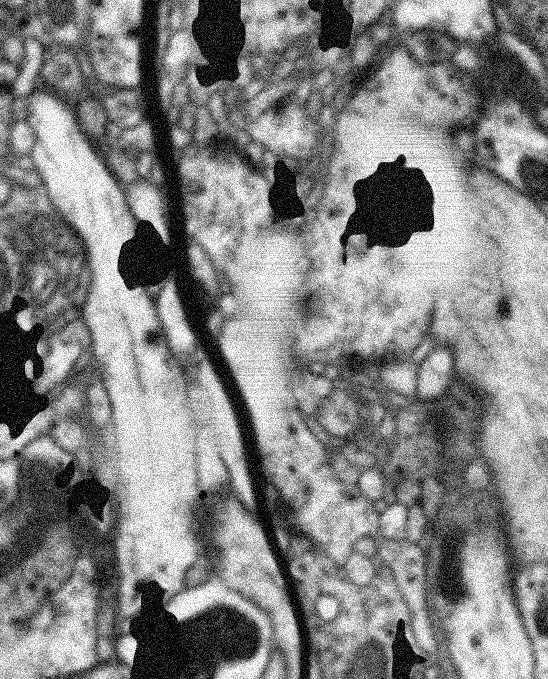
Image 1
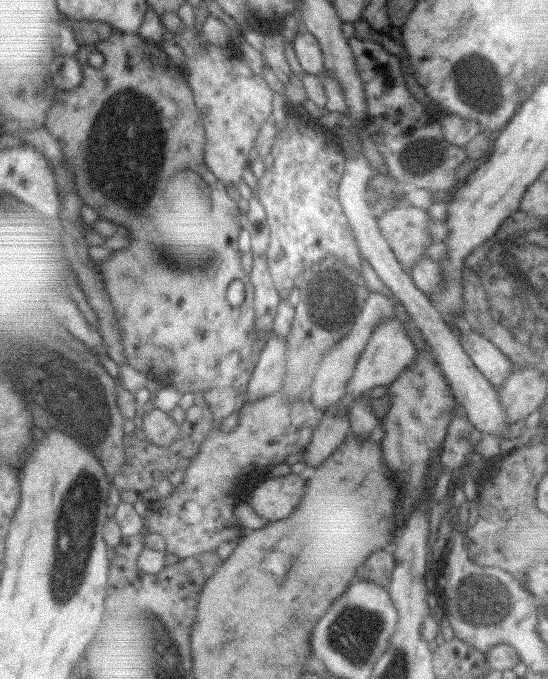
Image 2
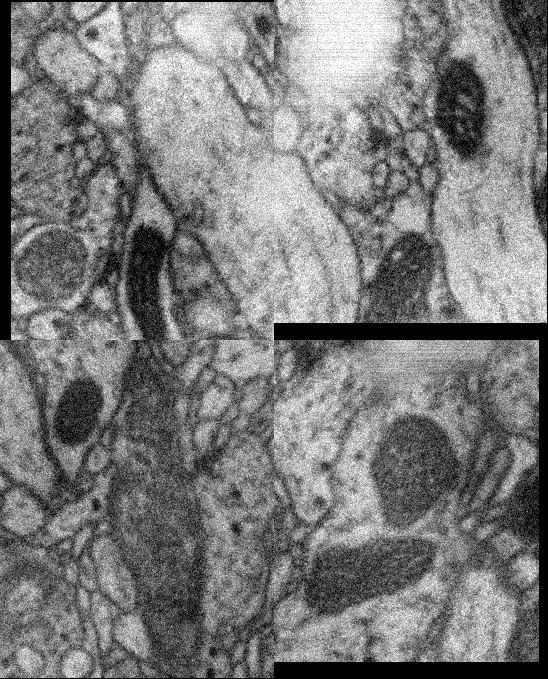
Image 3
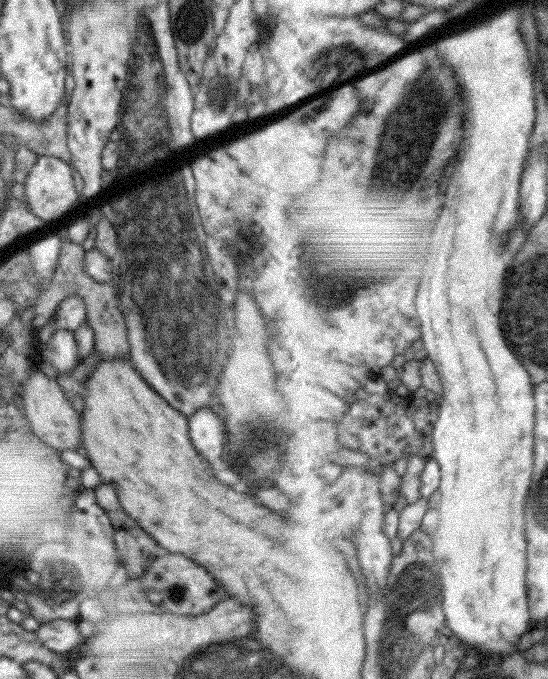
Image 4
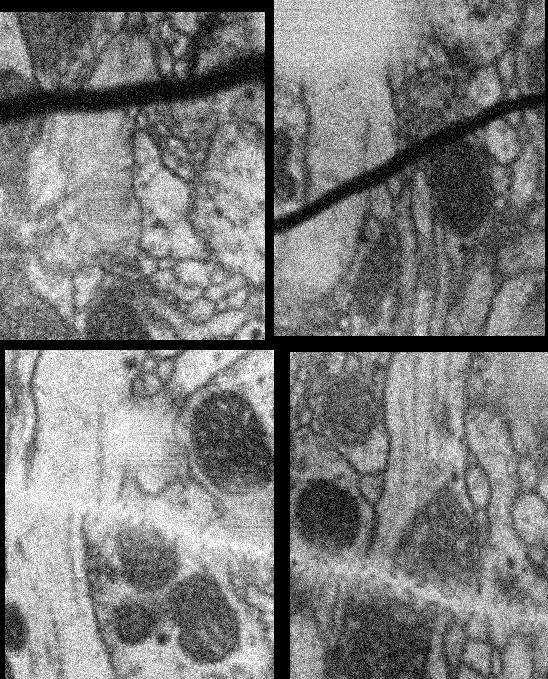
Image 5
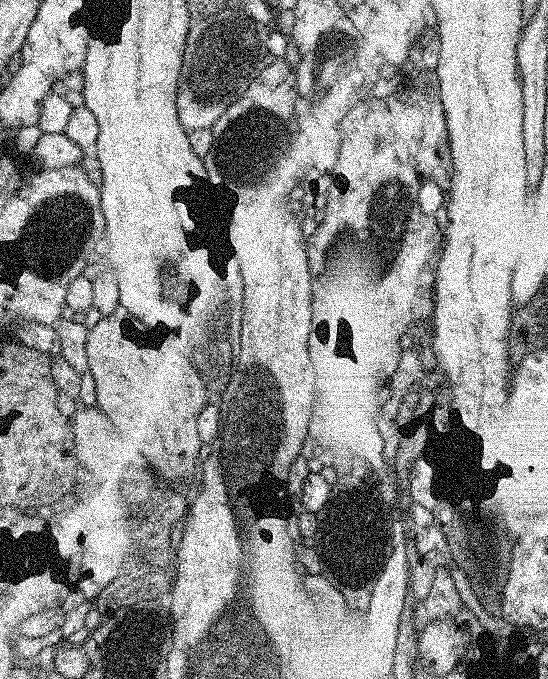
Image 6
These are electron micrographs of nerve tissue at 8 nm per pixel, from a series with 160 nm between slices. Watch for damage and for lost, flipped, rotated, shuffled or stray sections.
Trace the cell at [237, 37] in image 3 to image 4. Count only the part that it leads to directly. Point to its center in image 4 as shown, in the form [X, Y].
[207, 428]

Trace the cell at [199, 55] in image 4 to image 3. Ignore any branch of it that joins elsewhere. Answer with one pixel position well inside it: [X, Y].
[176, 347]

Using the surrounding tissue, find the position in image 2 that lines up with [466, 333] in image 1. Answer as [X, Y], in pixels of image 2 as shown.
[74, 334]

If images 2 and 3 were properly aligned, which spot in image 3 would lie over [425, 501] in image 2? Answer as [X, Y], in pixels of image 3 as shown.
[133, 169]

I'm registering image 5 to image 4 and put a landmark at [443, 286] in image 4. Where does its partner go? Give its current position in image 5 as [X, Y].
[81, 669]

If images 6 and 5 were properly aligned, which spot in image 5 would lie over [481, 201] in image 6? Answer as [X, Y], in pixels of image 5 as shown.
[44, 563]

